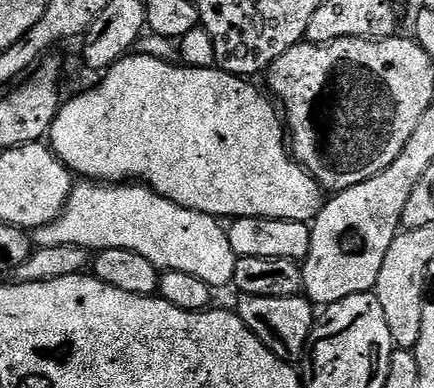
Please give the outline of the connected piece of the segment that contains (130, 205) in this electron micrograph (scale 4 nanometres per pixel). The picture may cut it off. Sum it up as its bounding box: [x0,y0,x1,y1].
[31,179,235,291]

